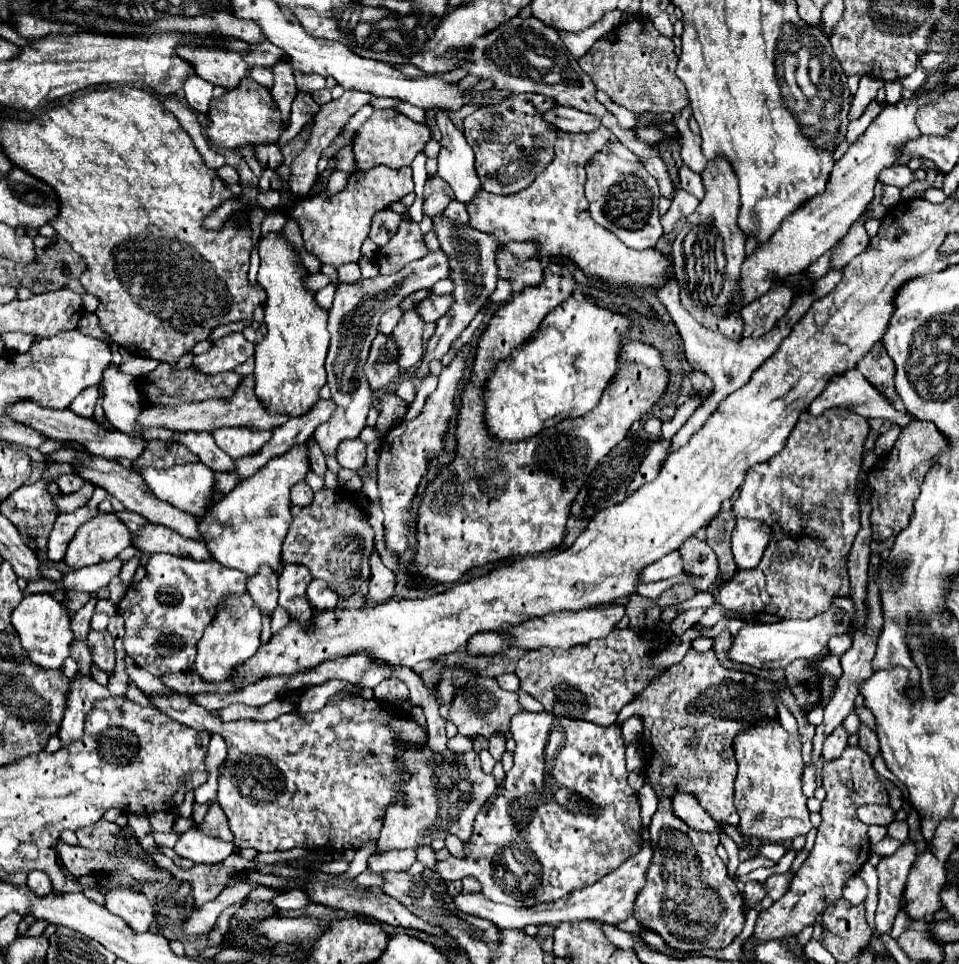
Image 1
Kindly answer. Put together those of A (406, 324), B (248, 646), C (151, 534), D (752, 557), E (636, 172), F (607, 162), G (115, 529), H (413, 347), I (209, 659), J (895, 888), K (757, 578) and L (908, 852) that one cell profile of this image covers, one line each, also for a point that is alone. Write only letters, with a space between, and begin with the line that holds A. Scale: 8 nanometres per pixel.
A H
B I
C
D
E F
G
J L
K

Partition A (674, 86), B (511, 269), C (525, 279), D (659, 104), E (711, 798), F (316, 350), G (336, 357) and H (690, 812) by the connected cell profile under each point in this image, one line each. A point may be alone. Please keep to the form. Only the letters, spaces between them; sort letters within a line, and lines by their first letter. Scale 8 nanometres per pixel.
A D
B C
E
F
G
H

